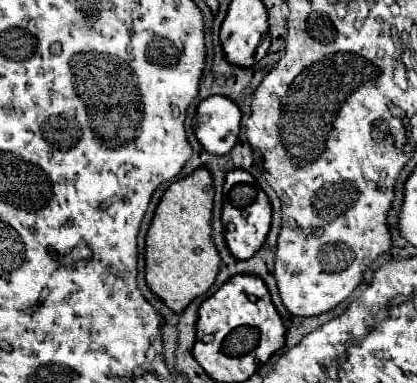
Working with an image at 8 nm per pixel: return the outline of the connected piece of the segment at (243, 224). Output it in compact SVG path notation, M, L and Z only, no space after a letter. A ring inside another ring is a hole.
M231 170L225 178L225 204L223 204L223 224L227 228L225 232L225 240L227 246L231 250L231 254L239 260L251 258L265 242L267 234L269 234L269 226L271 226L271 200L265 194L265 190L257 184L257 180L247 172L247 170Z

